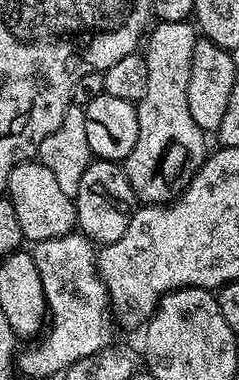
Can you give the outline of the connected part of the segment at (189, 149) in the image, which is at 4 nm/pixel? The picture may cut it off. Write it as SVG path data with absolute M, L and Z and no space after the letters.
M185 19L159 22L157 26L158 28L154 32L151 30L144 39L148 86L144 97L136 105L138 109L136 149L128 153L124 166L128 181L139 201L146 205L169 205L185 191L194 174L202 168L208 154L208 146L206 147L207 136L200 129L200 125L192 121L192 113L188 110L188 81L192 77L192 53L198 44L199 32L193 22Z

